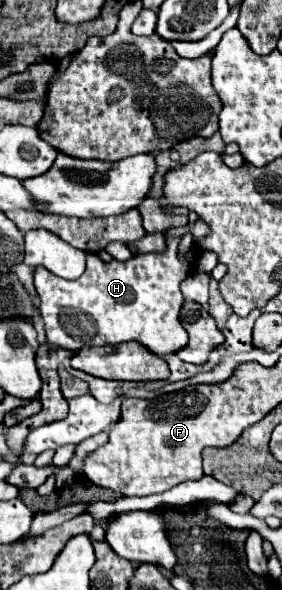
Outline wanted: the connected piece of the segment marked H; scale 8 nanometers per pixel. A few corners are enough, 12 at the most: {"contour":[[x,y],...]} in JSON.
{"contour":[[199,250],[37,266],[47,344],[187,344],[179,286]]}

